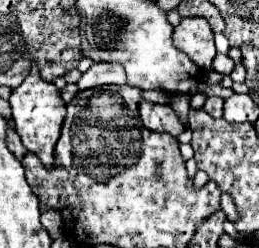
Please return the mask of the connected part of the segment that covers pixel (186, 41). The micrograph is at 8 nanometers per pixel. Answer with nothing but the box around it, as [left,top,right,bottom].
[174,17,216,69]

